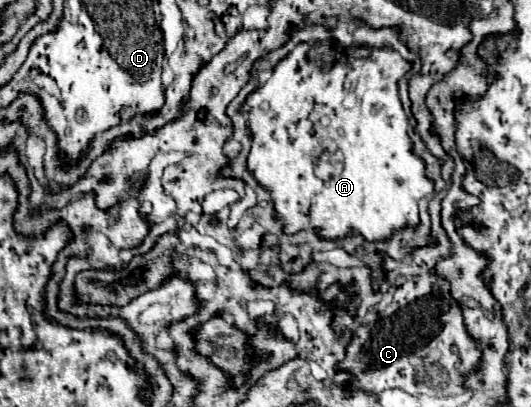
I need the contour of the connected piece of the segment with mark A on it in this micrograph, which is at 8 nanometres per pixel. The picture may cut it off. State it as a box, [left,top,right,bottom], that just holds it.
[246,44,432,242]

